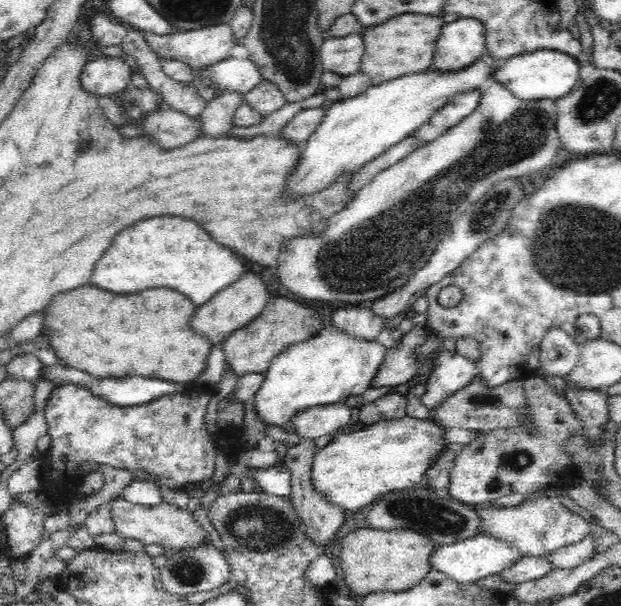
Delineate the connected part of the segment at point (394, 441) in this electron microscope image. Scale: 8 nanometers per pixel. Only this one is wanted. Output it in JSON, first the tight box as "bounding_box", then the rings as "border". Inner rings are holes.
{"bounding_box":[311,416,448,514],"border":[[[405,416],[401,419],[373,423],[361,430],[338,433],[325,447],[317,449],[313,457],[311,481],[316,493],[328,502],[337,505],[350,514],[363,511],[382,494],[395,489],[410,489],[413,485],[425,483],[425,471],[435,457],[448,445],[444,441],[444,427],[431,420],[414,419]]]}

